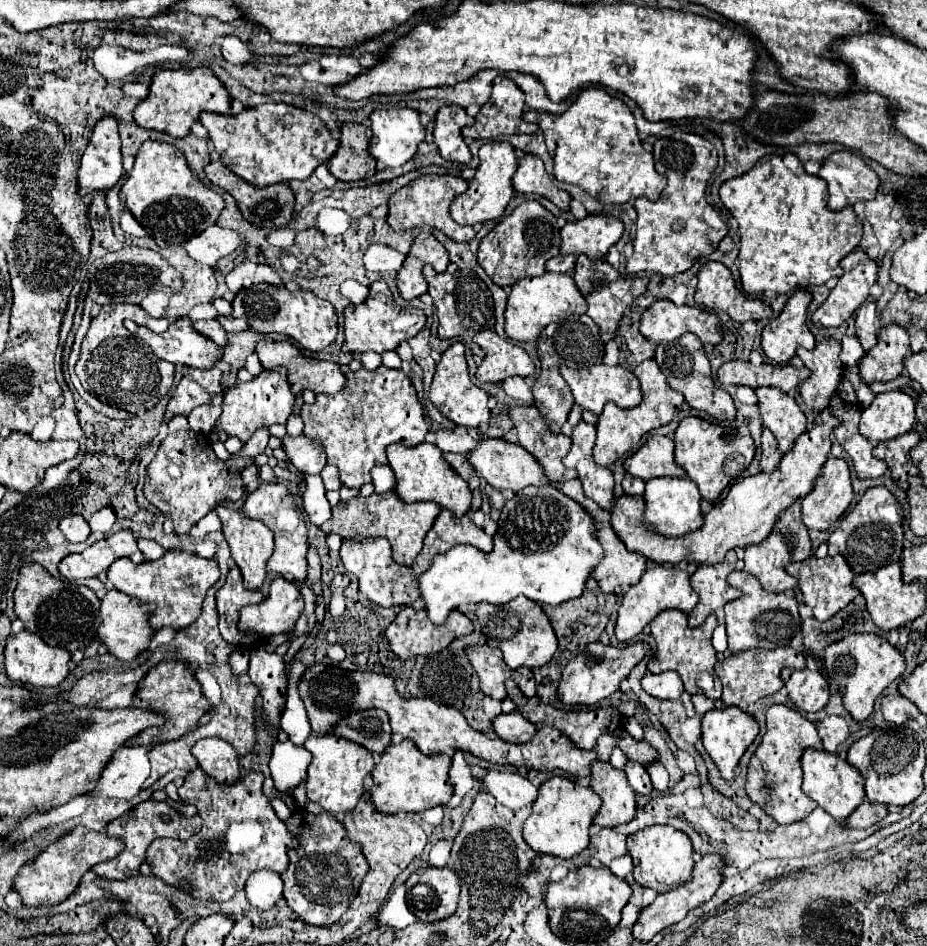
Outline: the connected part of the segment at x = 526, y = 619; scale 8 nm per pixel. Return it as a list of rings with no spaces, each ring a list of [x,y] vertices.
[[[519,596],[513,602],[507,602],[503,606],[483,602],[477,606],[475,616],[481,624],[487,644],[501,648],[503,660],[509,668],[545,666],[557,650],[557,636],[549,624],[549,618],[545,616],[545,612],[541,610],[541,606],[537,602],[531,602],[525,596]]]

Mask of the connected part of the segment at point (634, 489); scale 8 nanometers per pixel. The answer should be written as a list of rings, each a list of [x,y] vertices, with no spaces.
[[[625,474],[625,478],[623,478],[623,490],[629,496],[639,496],[645,490],[645,482],[641,478],[635,478],[635,476]]]

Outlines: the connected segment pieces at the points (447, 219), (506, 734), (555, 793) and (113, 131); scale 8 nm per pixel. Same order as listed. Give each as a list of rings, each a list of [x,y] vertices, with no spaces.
[[[421,176],[417,180],[413,180],[411,184],[403,186],[401,190],[397,190],[391,198],[389,198],[389,214],[387,214],[387,222],[393,230],[411,230],[417,226],[431,226],[441,230],[445,236],[449,236],[455,242],[469,242],[471,238],[475,238],[475,230],[471,226],[459,226],[451,216],[449,216],[449,204],[451,200],[461,194],[463,190],[467,190],[469,184],[463,178],[457,176]]]
[[[517,710],[509,712],[509,714],[499,714],[497,718],[493,718],[493,730],[495,734],[511,744],[525,744],[535,736],[535,726],[525,720]]]
[[[551,778],[539,786],[537,800],[533,802],[533,812],[523,826],[523,838],[539,854],[573,858],[587,848],[589,826],[599,806],[599,796],[591,788],[581,788],[569,778]]]
[[[113,116],[101,118],[89,144],[81,158],[79,168],[79,194],[95,192],[95,190],[111,190],[121,174],[121,140],[119,140],[119,122]]]

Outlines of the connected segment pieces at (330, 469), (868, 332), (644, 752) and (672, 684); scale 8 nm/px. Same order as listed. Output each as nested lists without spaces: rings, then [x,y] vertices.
[[[327,464],[321,472],[321,478],[323,478],[323,484],[327,490],[339,490],[341,488],[341,480],[339,480],[339,470],[337,466],[333,464]]]
[[[865,302],[859,308],[857,320],[855,320],[857,338],[859,338],[865,352],[869,352],[877,344],[877,328],[879,328],[879,324],[877,324],[877,304]]]
[[[625,730],[619,732],[619,740],[617,746],[629,756],[629,760],[635,760],[639,764],[649,764],[657,760],[657,752],[643,740],[643,742],[635,742]]]
[[[647,672],[641,680],[641,686],[647,694],[651,694],[659,700],[679,700],[679,696],[685,692],[683,682],[681,682],[679,674],[675,674],[675,672],[663,672],[663,674]]]

